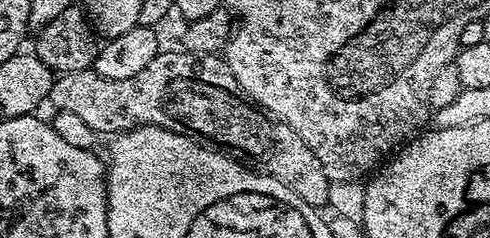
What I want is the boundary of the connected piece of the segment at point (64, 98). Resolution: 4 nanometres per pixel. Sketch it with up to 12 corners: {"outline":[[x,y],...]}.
{"outline":[[158,52],[127,80],[62,74],[48,101],[98,135],[158,126],[299,200],[329,177],[224,57]]}

